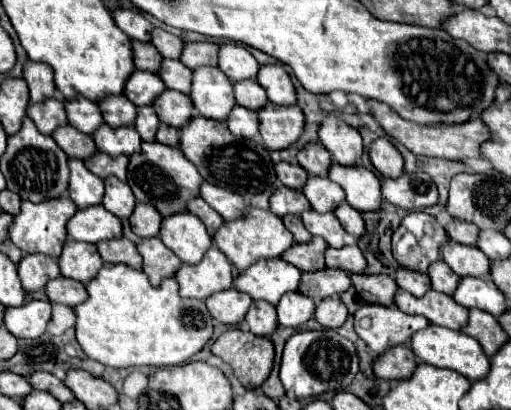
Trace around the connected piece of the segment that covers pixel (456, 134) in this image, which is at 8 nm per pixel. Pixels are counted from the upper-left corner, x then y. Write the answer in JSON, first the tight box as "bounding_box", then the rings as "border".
{"bounding_box":[370,100,490,162],"border":[[[370,100],[370,106],[372,106],[372,116],[382,124],[382,128],[390,136],[398,138],[398,142],[404,144],[416,156],[432,156],[432,158],[458,160],[458,162],[466,158],[482,158],[480,144],[484,140],[490,140],[490,130],[480,118],[468,120],[468,124],[458,124],[458,126],[442,126],[442,124],[440,126],[418,126],[418,124],[404,120],[392,108],[388,108],[386,104],[380,104],[378,100]]]}

